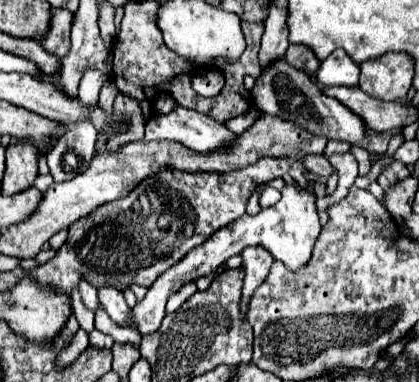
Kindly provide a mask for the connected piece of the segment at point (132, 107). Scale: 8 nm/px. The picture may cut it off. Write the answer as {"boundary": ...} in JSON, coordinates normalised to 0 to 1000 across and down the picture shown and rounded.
{"boundary":[[[282,243],[272,262],[270,293],[277,304],[305,298],[305,306],[313,314],[310,340],[305,340],[305,351],[263,361],[263,366],[253,372],[253,387],[286,387],[291,372],[320,372],[320,366],[339,366],[339,361],[344,361],[348,314],[327,262],[310,257],[298,246]]]}

